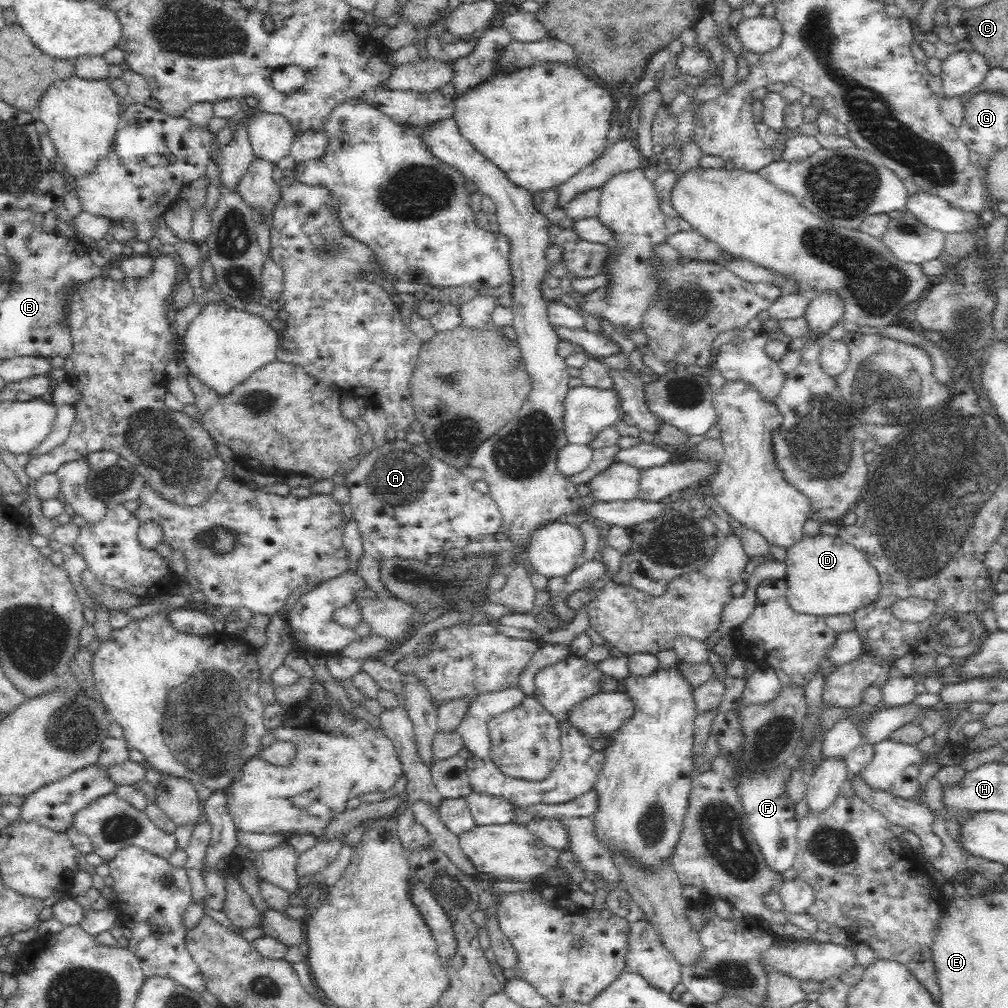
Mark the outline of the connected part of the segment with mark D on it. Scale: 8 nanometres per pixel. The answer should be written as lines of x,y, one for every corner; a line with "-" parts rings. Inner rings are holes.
824,533
816,536
805,535
792,546
786,548
786,605
790,611
813,616
830,616
829,614
852,614
854,610
864,608
874,602
880,594
878,572
869,564
866,556
855,546
844,542
838,535

